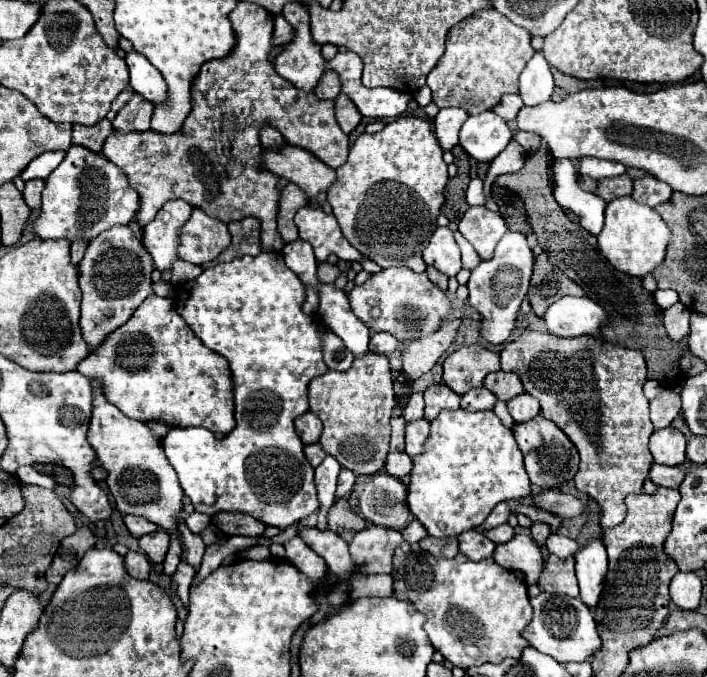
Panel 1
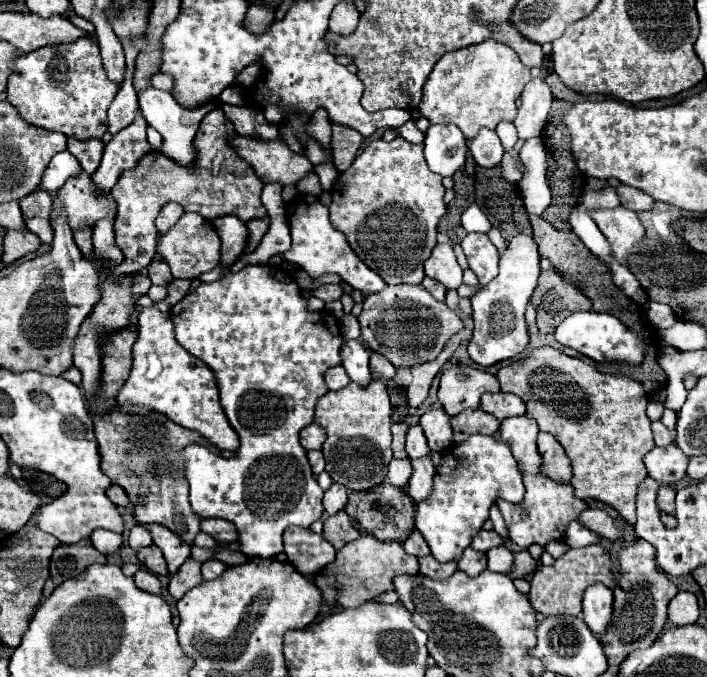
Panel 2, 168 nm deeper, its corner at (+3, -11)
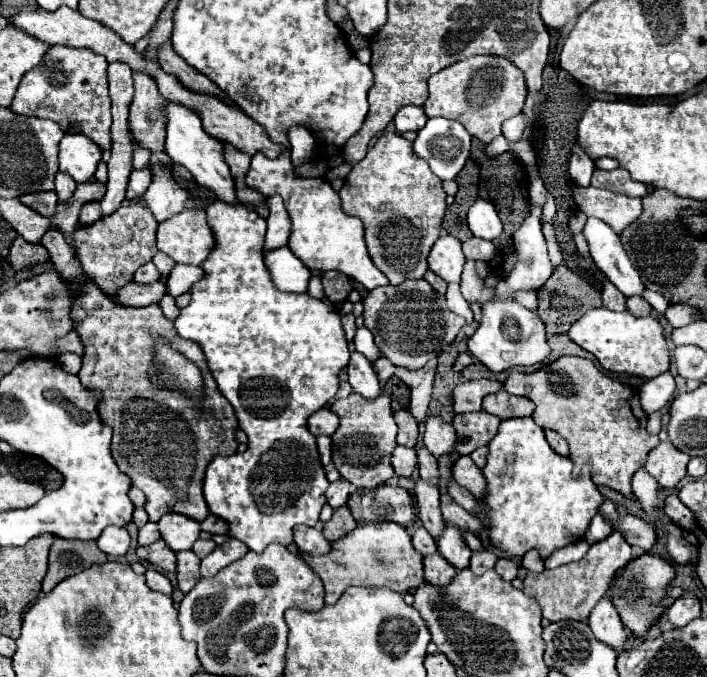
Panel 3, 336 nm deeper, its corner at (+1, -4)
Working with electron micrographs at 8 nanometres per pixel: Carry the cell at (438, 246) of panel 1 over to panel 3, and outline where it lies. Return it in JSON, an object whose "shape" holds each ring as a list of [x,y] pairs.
{"shape":[[[439,237],[439,241],[433,245],[429,253],[429,269],[437,273],[441,279],[447,283],[459,283],[461,281],[461,271],[463,271],[465,255],[461,251],[461,243],[451,237]]]}

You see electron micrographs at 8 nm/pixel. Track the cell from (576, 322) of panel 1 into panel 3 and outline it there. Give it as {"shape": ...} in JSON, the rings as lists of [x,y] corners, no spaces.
{"shape":[[[599,307],[599,309],[591,309],[579,321],[575,321],[567,331],[567,335],[585,351],[593,353],[599,359],[601,367],[609,371],[615,371],[621,375],[647,377],[647,379],[669,371],[671,353],[667,347],[663,327],[653,315],[635,317],[629,311],[615,313],[611,309]]]}

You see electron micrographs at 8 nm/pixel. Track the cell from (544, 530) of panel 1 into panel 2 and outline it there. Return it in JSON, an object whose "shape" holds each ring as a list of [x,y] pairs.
{"shape":[[[521,550],[521,552],[517,552],[517,554],[515,554],[513,568],[507,572],[507,576],[511,576],[513,580],[515,580],[515,578],[523,578],[523,576],[527,576],[527,574],[535,572],[537,564],[539,564],[539,562],[537,562],[537,560],[533,560],[533,558],[531,558],[531,554],[529,554],[527,550]]]}

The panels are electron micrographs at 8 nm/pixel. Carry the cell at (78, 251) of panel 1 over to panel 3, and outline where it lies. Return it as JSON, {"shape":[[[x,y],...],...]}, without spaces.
{"shape":[[[89,203],[89,205],[85,205],[81,209],[81,215],[79,215],[79,223],[81,225],[91,225],[97,219],[101,219],[101,207],[99,207],[99,203]]]}

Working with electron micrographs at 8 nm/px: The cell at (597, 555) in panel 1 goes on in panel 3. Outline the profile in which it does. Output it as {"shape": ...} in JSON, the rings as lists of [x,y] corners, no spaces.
{"shape":[[[609,597],[599,599],[599,603],[593,607],[593,611],[589,615],[589,627],[601,643],[615,647],[615,649],[623,649],[623,645],[627,641],[627,633],[625,633],[625,627],[621,625],[621,617],[617,615],[617,609]]]}

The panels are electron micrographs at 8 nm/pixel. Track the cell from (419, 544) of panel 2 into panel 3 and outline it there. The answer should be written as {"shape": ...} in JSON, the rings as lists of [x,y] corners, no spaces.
{"shape":[[[419,527],[415,533],[413,533],[413,547],[421,553],[421,555],[431,555],[433,551],[437,551],[437,543],[435,539],[427,533],[427,529]]]}

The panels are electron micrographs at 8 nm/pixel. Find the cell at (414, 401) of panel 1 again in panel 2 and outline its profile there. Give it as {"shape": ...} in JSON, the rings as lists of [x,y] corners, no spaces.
{"shape":[[[411,426],[409,432],[407,432],[407,454],[411,460],[417,460],[417,458],[423,458],[427,456],[431,450],[427,446],[427,440],[423,436],[423,430],[421,426]]]}

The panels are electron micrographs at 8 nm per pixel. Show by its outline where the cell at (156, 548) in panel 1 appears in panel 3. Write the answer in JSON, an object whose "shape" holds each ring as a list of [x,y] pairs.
{"shape":[[[155,541],[149,547],[137,547],[137,555],[143,561],[149,561],[165,571],[175,571],[175,553],[165,545],[165,541]]]}

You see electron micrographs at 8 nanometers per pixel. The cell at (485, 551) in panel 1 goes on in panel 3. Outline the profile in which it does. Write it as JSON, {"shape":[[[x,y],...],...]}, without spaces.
{"shape":[[[475,551],[471,555],[471,563],[469,563],[469,569],[475,573],[475,575],[483,575],[487,569],[493,569],[497,563],[497,555],[491,553],[491,551]]]}

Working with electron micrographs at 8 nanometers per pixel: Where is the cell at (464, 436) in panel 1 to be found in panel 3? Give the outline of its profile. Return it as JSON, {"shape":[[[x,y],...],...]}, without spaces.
{"shape":[[[445,523],[443,533],[437,539],[437,551],[455,567],[455,569],[465,569],[469,565],[471,549],[467,547],[463,539],[463,531],[457,525]]]}

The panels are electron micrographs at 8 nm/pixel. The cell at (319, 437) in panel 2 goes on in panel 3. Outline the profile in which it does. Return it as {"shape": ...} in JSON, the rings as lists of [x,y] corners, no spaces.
{"shape":[[[327,407],[319,409],[309,417],[309,431],[319,437],[319,435],[333,435],[335,429],[339,427],[339,417],[331,413]]]}

